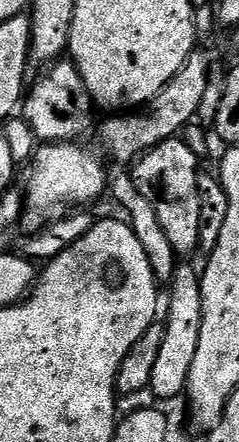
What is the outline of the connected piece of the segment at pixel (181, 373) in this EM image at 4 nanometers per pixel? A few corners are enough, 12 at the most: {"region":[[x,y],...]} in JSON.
{"region":[[176,265],[149,389],[184,393],[201,340],[201,274]]}

